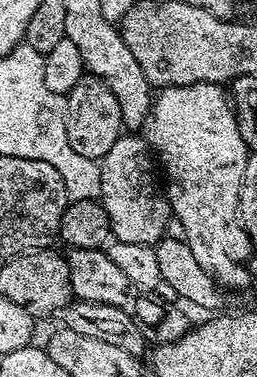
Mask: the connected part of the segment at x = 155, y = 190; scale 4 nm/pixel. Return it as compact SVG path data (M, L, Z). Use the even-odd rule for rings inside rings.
M131 132L124 133L101 159L101 201L105 212L109 212L114 241L154 246L168 233L171 207L160 179L155 179L155 170L148 143Z

